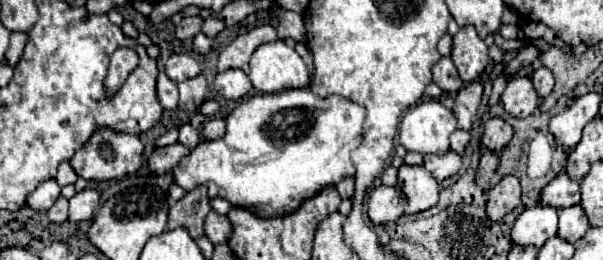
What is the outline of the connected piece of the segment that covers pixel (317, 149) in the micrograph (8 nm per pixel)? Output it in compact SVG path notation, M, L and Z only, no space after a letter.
M309 87L285 89L271 95L255 95L235 107L235 111L225 119L227 133L223 139L201 141L187 157L183 157L183 161L179 161L179 165L173 169L173 175L185 191L205 185L211 199L227 199L233 207L247 209L267 219L289 215L299 209L301 203L315 197L321 189L337 185L345 177L355 175L349 153L361 143L363 121L363 107L339 95L321 99L313 95Z

